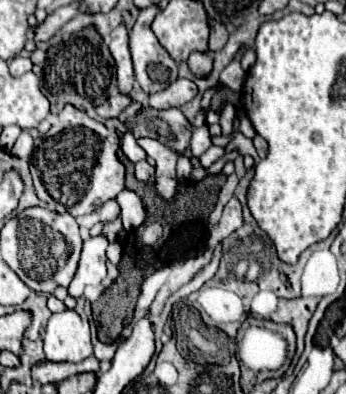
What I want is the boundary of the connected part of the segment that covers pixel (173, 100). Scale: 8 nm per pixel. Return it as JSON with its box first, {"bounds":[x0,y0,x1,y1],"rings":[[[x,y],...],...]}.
{"bounds":[149,78,197,110],"rings":[[[177,78],[169,88],[165,88],[163,92],[151,94],[149,96],[149,106],[163,110],[163,108],[179,108],[183,104],[187,104],[193,96],[197,96],[197,84],[189,78]]]}

